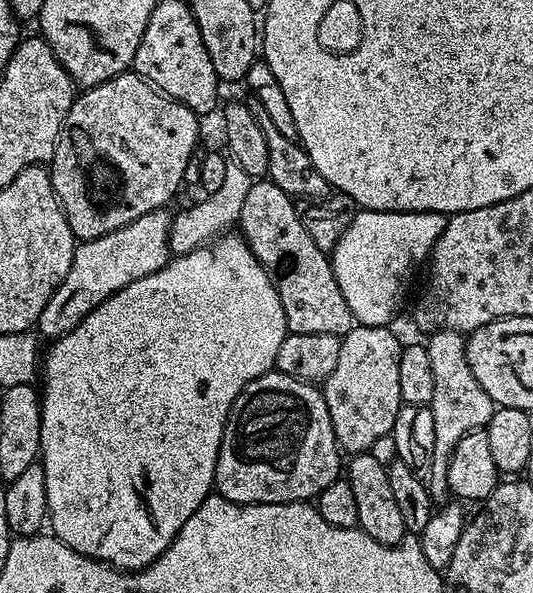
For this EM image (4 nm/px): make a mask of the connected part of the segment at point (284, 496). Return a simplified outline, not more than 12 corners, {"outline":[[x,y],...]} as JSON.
{"outline":[[273,370],[234,402],[214,488],[315,501],[342,449],[317,385]]}

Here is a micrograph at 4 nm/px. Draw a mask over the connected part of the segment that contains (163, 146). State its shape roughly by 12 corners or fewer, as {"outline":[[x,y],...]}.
{"outline":[[131,70],[50,161],[77,241],[168,206],[201,117]]}

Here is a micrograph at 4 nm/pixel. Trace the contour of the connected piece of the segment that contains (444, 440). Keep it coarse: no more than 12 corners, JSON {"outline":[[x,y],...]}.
{"outline":[[431,333],[434,458],[426,483],[450,496],[448,467],[494,411],[466,362],[461,333]]}

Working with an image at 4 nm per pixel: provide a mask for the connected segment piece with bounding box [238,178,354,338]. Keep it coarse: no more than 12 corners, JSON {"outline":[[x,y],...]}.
{"outline":[[267,178],[239,235],[278,290],[288,331],[354,326],[329,253]]}

